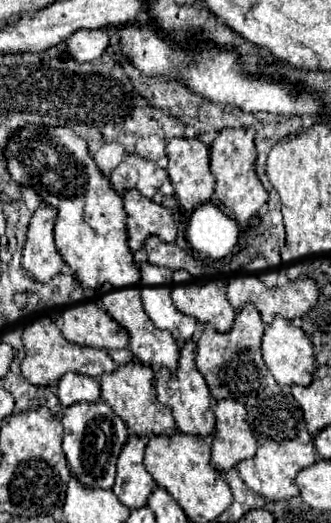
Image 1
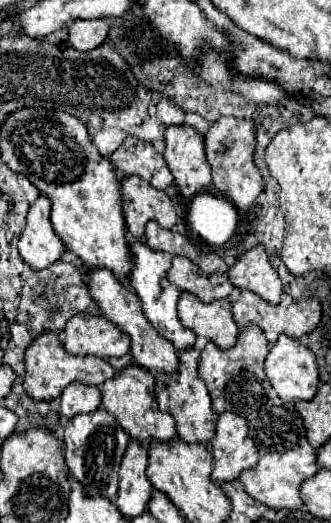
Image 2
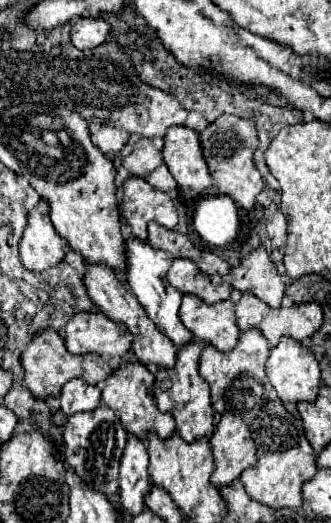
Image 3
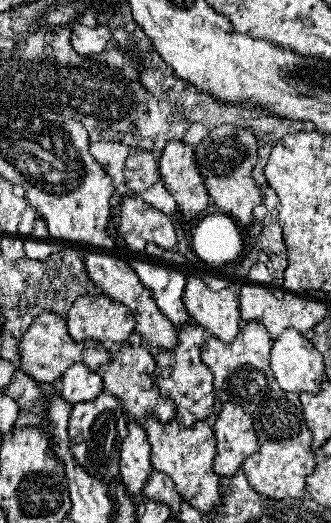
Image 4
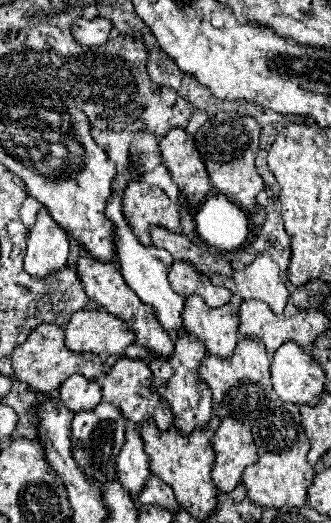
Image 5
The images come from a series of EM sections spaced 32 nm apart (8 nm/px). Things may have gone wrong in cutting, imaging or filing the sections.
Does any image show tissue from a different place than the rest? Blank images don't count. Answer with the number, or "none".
none

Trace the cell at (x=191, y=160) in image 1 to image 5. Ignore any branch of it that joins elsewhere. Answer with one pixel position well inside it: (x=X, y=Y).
(x=177, y=148)

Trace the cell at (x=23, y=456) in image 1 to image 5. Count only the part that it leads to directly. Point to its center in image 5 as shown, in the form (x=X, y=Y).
(x=26, y=490)

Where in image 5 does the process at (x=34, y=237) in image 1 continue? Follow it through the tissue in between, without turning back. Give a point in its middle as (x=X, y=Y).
(x=47, y=248)

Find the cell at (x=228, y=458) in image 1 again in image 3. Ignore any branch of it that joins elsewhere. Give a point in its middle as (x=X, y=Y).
(x=233, y=451)

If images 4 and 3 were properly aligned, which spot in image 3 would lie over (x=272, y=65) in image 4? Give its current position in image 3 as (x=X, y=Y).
(x=273, y=58)

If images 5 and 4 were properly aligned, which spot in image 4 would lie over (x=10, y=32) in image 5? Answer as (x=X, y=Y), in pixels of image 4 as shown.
(x=9, y=38)

